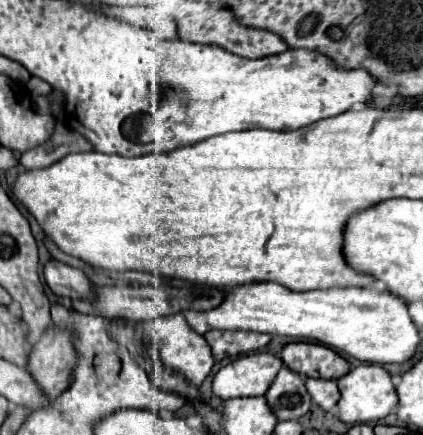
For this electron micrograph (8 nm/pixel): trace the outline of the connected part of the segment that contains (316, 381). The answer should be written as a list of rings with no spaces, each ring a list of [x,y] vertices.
[[[307,378],[305,388],[313,400],[313,404],[321,406],[323,410],[333,410],[337,404],[337,384],[335,380],[323,380],[323,378]]]

